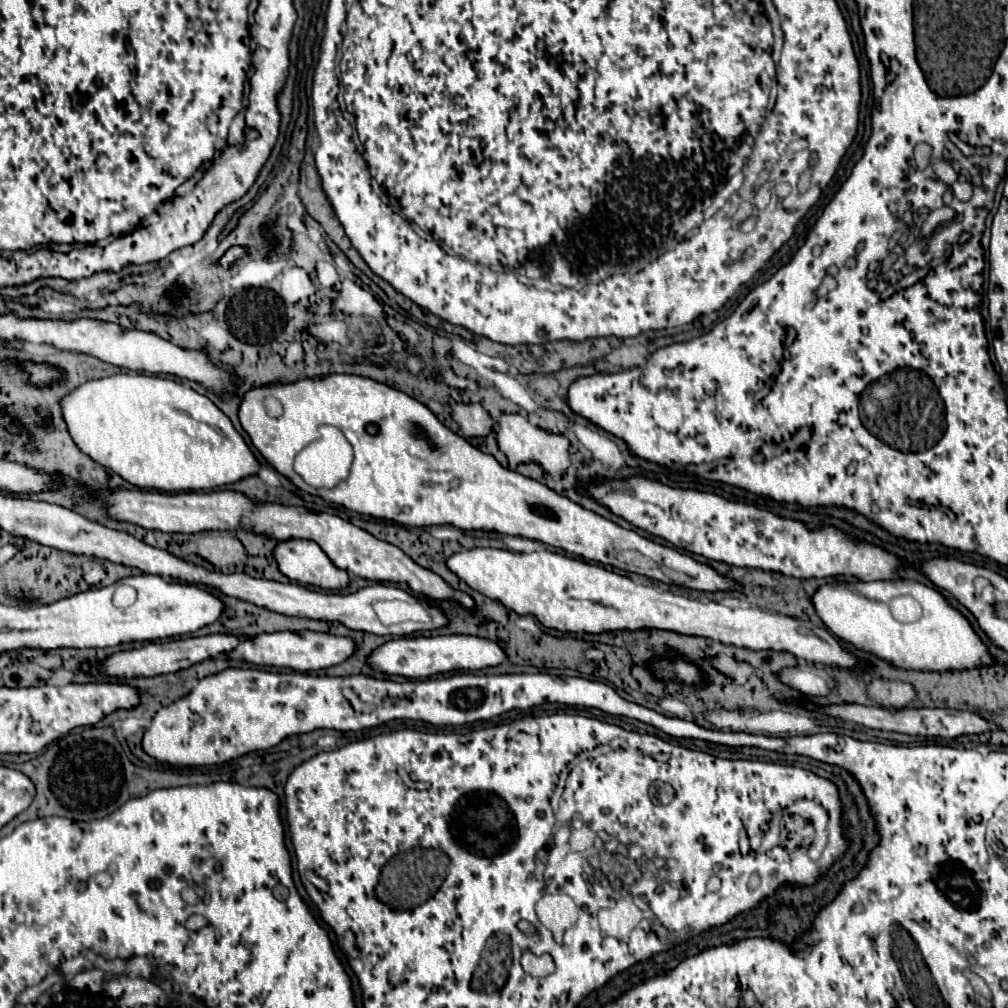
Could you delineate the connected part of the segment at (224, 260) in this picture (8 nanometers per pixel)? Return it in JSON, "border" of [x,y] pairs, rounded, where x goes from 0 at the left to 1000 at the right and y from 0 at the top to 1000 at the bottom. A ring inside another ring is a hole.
{"border":[[[229,244],[217,258],[215,258],[215,262],[219,264],[219,266],[225,266],[225,264],[231,264],[235,258],[239,258],[239,256],[243,256],[245,254],[245,246],[241,246],[241,244]]]}

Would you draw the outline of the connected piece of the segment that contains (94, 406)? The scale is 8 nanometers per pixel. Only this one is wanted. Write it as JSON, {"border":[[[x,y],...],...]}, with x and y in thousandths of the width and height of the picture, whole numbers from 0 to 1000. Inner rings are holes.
{"border":[[[116,371],[80,381],[61,397],[61,411],[66,427],[80,448],[96,460],[110,464],[128,480],[140,486],[191,488],[231,480],[257,468],[257,460],[229,417],[189,383],[150,371]]]}

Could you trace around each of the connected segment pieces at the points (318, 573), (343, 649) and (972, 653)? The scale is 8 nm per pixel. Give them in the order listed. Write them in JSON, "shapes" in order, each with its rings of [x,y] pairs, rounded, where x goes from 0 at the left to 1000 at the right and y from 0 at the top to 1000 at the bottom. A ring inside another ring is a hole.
{"shapes":[[[[285,536],[273,544],[277,565],[295,579],[320,585],[338,585],[346,581],[346,569],[332,563],[330,558],[309,536]]],[[[261,627],[259,631],[243,633],[231,647],[221,647],[217,653],[221,655],[243,655],[255,661],[275,661],[289,663],[297,667],[311,667],[318,663],[326,663],[338,659],[352,647],[352,637],[348,633],[318,629],[318,627]]],[[[886,573],[886,575],[840,575],[826,577],[814,581],[805,591],[807,603],[811,611],[816,615],[822,627],[832,635],[866,649],[868,653],[878,655],[886,663],[892,665],[912,665],[912,667],[934,667],[934,665],[963,665],[963,663],[979,663],[987,661],[989,653],[983,651],[981,643],[973,635],[973,631],[965,625],[963,617],[945,603],[939,593],[924,581],[902,573]],[[902,589],[906,591],[914,603],[914,615],[906,619],[890,617],[882,607],[884,593]]]]}

